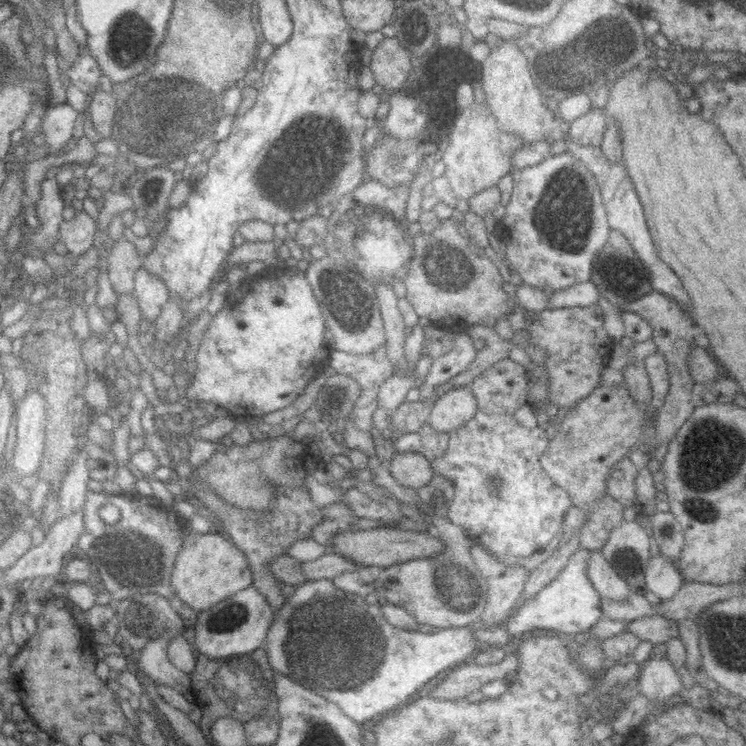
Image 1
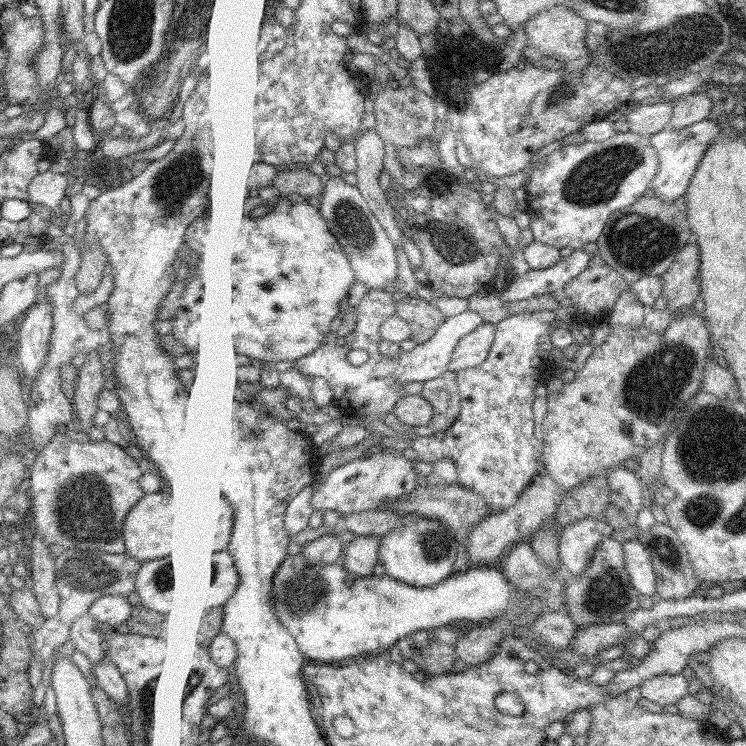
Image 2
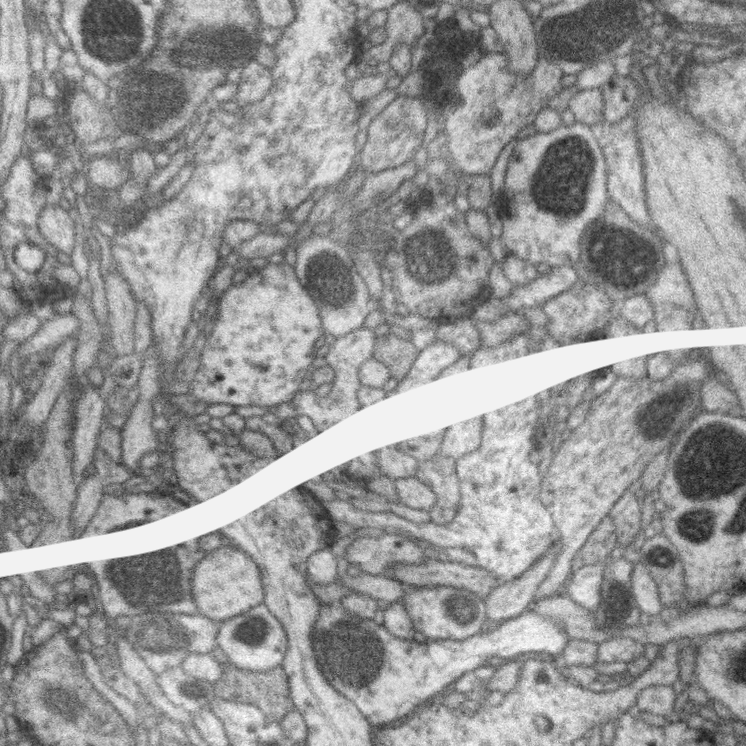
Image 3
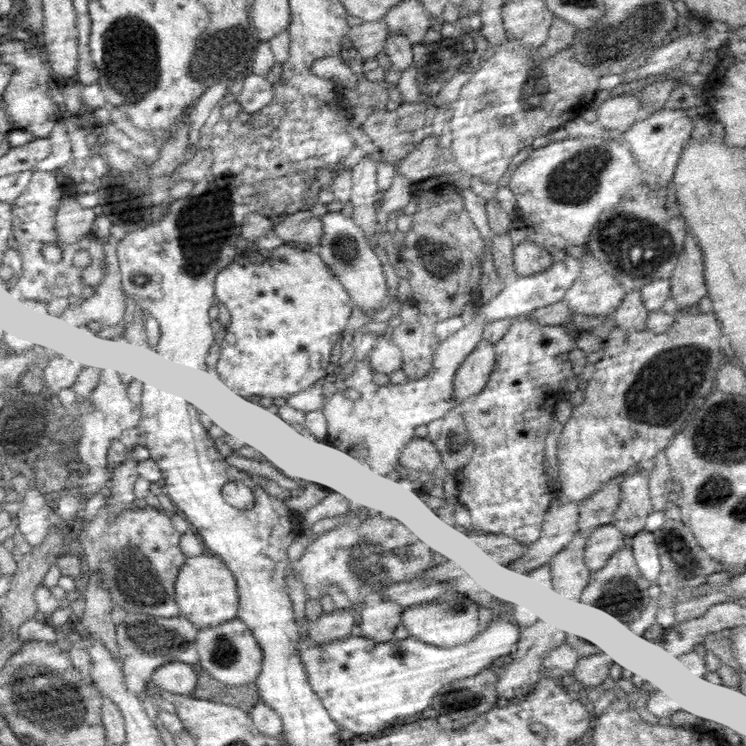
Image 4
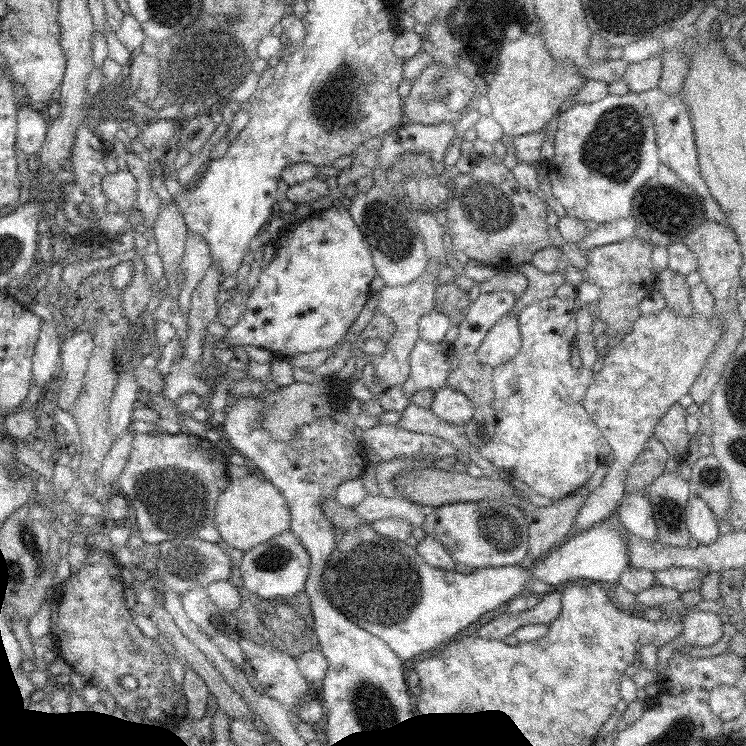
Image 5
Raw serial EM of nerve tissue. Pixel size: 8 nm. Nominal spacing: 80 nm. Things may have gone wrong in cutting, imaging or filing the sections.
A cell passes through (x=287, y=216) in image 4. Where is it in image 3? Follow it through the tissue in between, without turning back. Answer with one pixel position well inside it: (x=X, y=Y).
(x=263, y=246)

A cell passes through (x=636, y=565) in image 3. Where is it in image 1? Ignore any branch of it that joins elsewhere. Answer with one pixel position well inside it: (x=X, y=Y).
(x=662, y=579)

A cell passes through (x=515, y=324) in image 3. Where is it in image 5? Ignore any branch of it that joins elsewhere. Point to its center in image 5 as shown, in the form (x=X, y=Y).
(x=540, y=287)

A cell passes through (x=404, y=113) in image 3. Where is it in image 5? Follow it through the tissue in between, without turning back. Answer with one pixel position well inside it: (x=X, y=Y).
(x=438, y=94)

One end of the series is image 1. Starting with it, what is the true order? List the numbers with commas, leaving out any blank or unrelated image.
1, 5, 3, 2, 4

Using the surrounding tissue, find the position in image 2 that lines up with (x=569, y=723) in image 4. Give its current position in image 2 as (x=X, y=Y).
(x=548, y=701)

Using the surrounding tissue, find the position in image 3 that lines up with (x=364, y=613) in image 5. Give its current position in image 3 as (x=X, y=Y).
(x=339, y=681)

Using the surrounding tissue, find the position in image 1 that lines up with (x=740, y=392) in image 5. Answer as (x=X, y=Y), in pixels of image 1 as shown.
(x=692, y=452)

